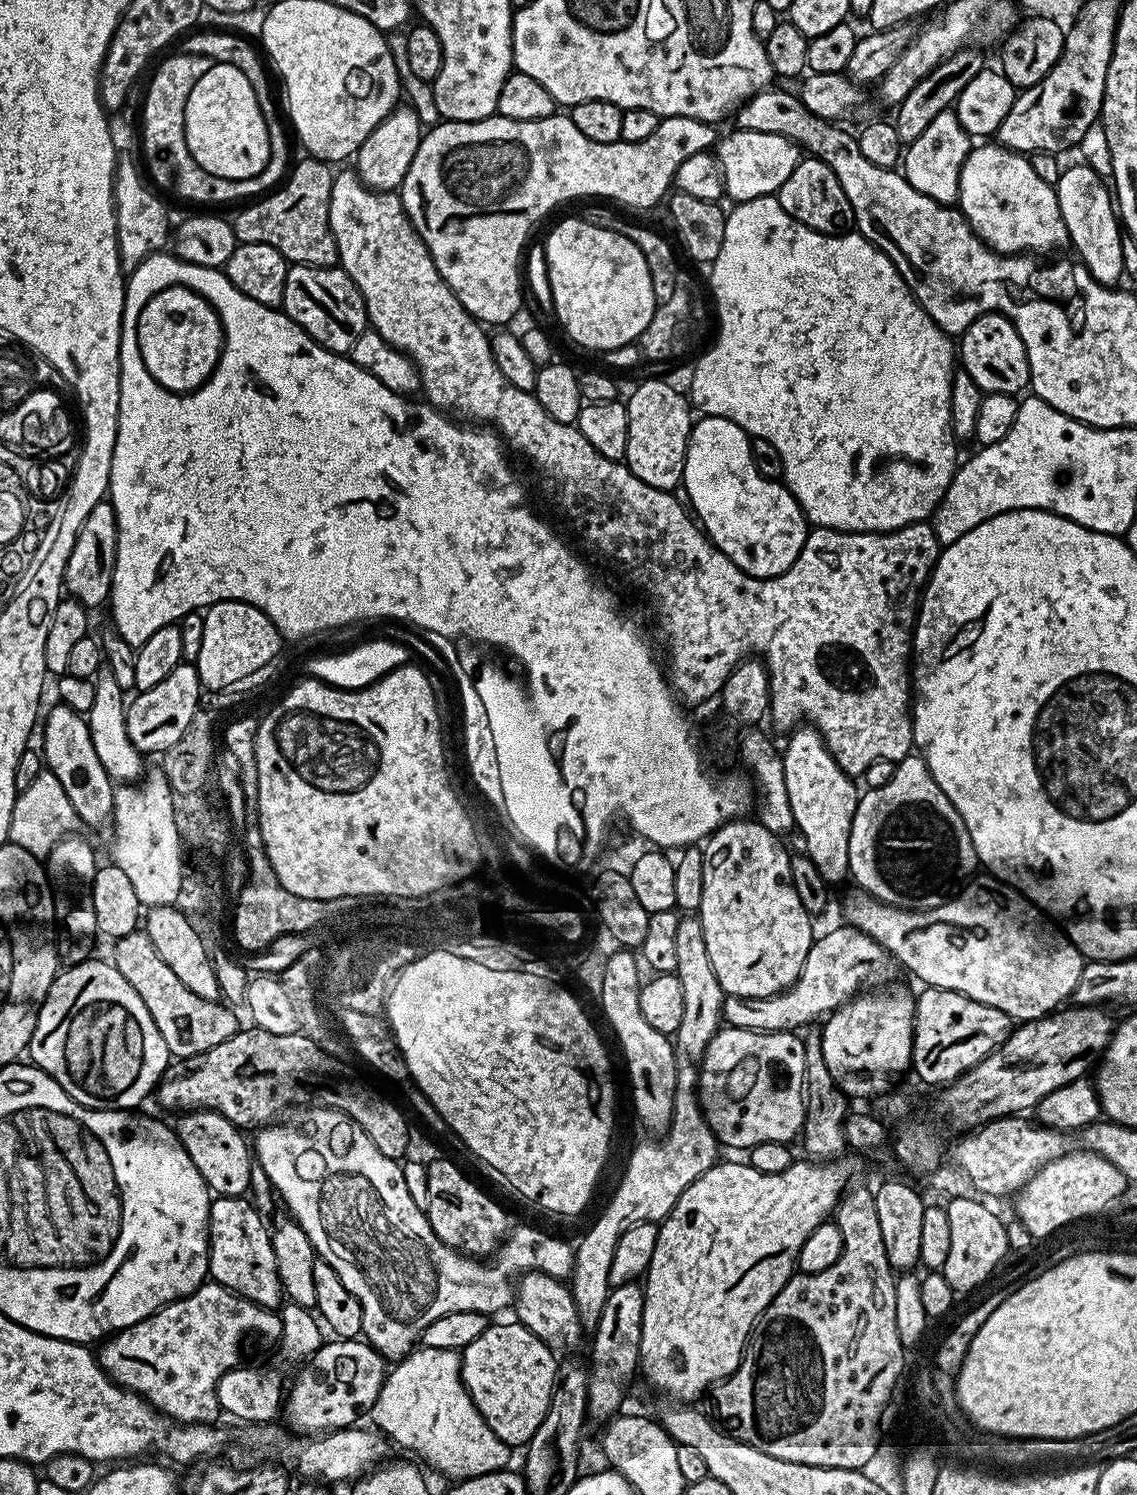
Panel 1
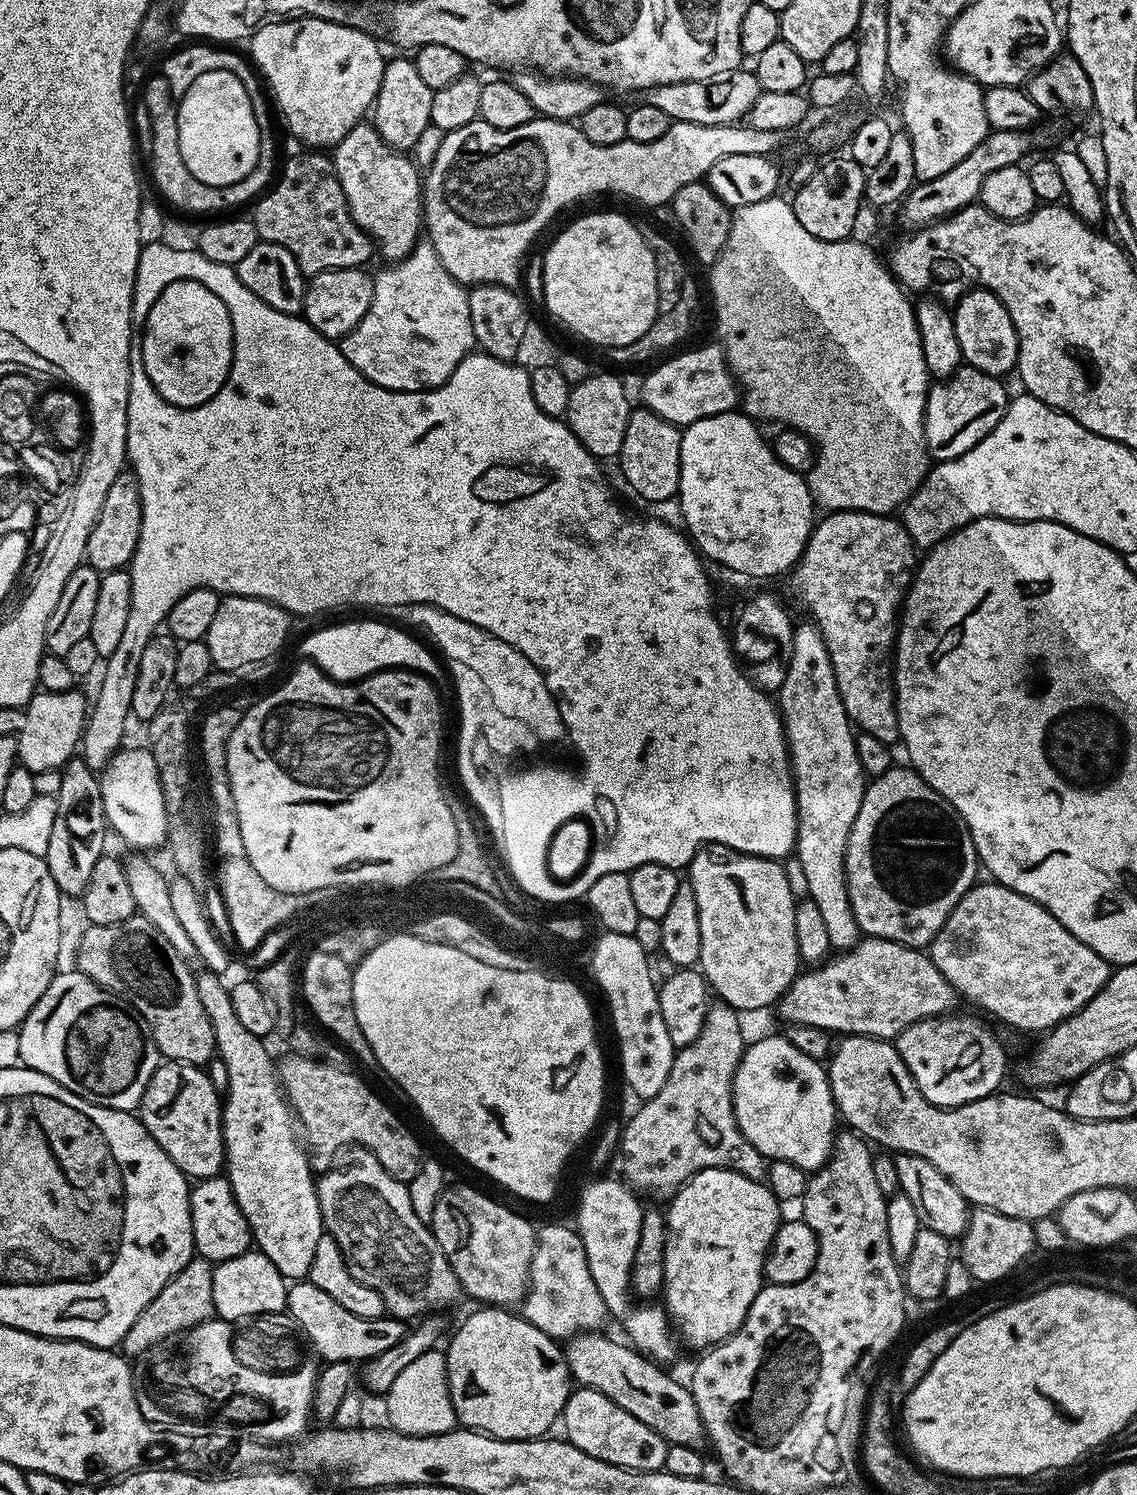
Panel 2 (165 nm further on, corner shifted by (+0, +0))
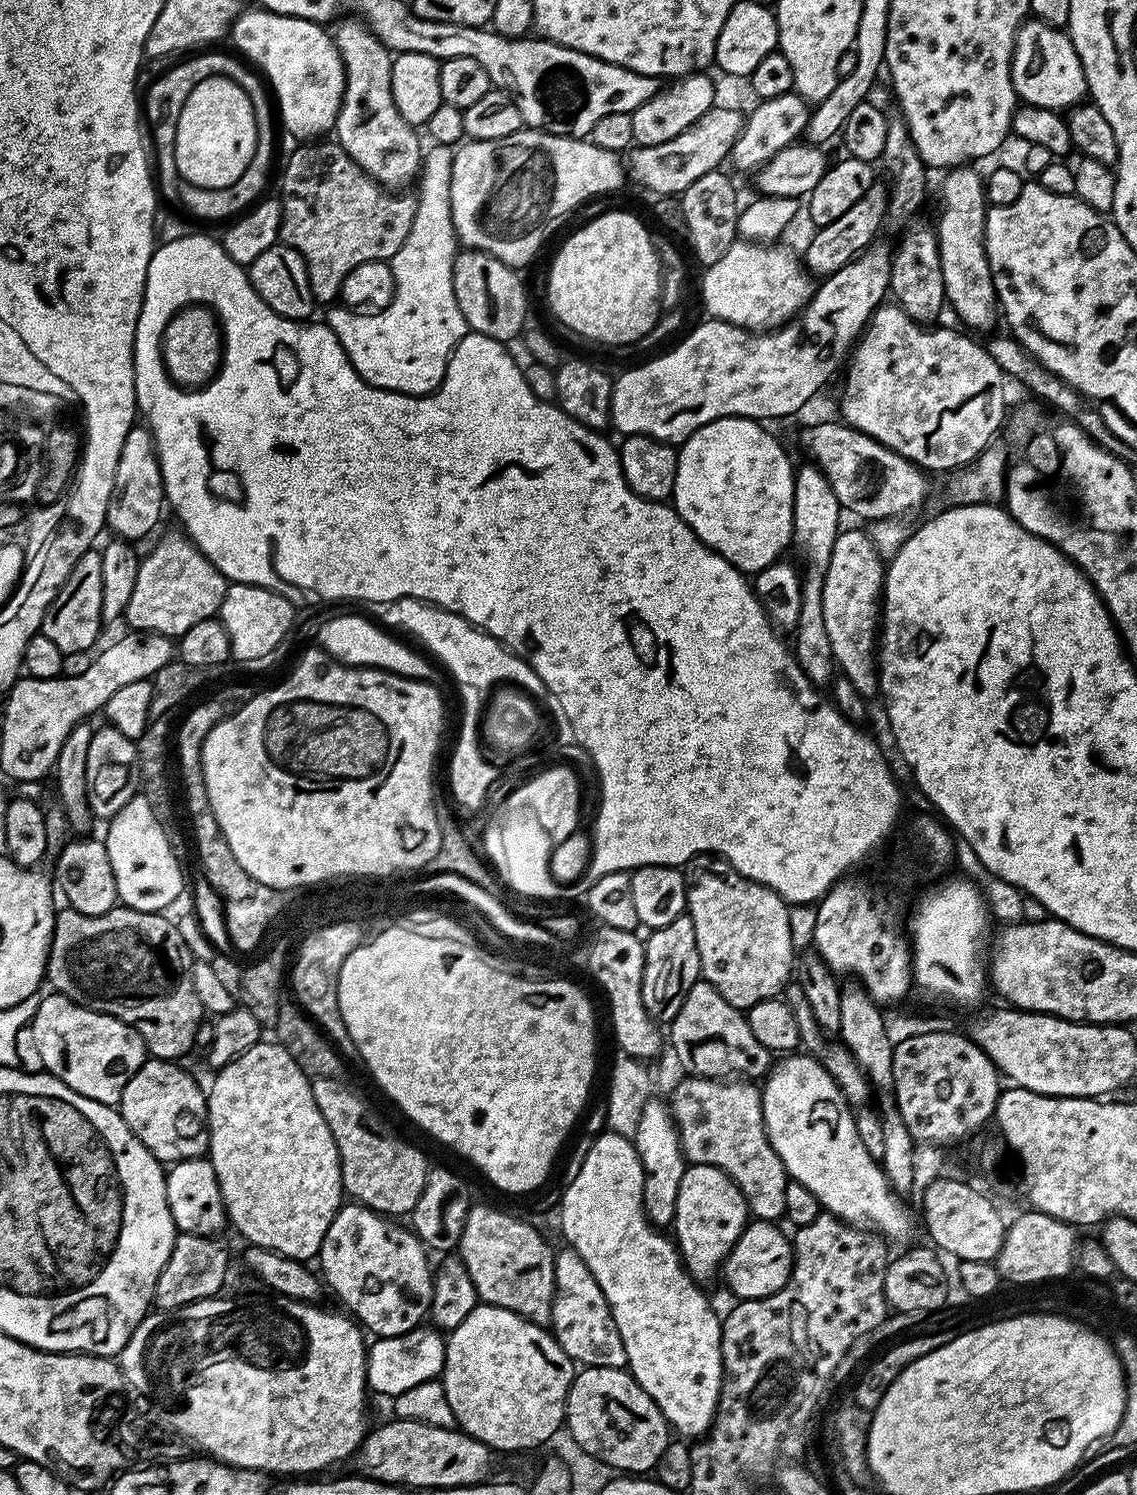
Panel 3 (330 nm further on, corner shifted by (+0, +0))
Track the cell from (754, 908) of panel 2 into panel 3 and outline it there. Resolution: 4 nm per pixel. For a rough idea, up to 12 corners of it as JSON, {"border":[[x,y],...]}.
{"border":[[739,872],[688,886],[703,979],[730,1006],[794,976],[789,905]]}

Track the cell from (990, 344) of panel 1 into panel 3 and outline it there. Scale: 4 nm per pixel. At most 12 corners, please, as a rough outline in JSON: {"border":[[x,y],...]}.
{"border":[[943,173],[944,298],[984,332],[998,301],[984,249],[985,177]]}

